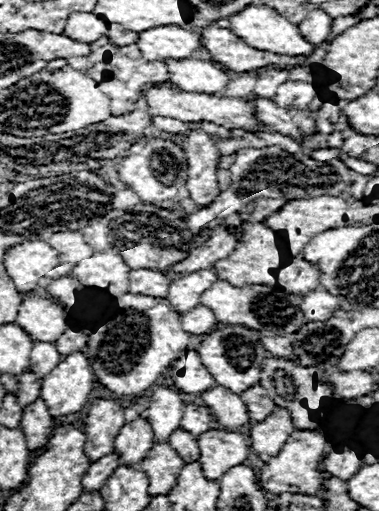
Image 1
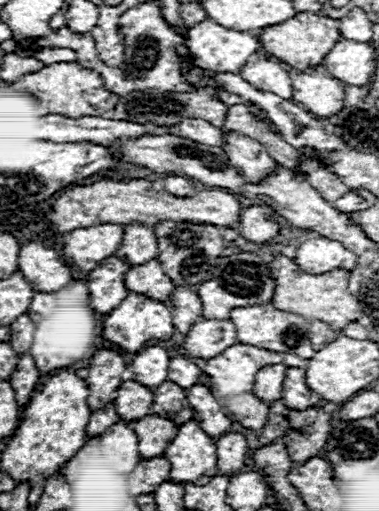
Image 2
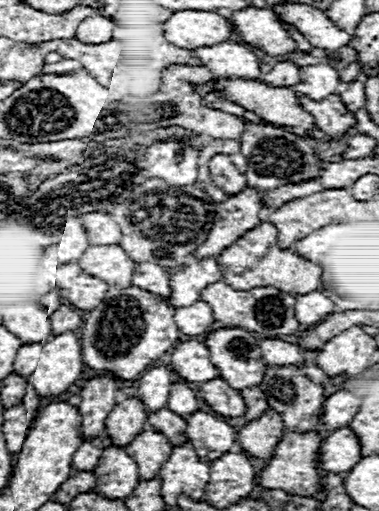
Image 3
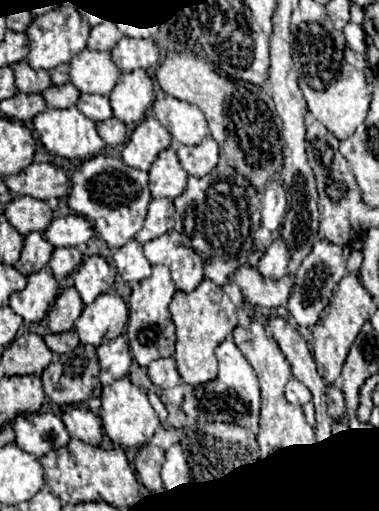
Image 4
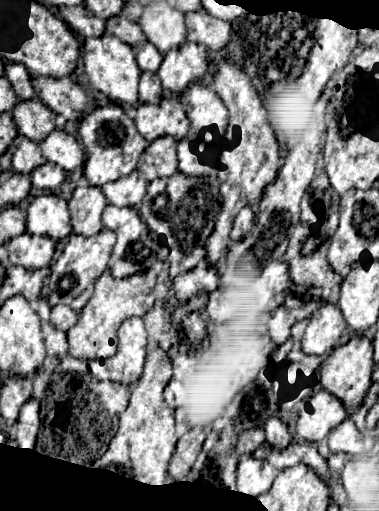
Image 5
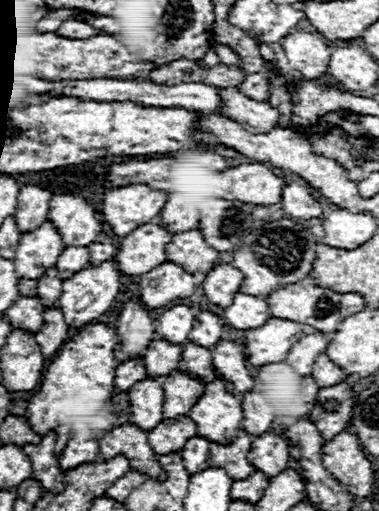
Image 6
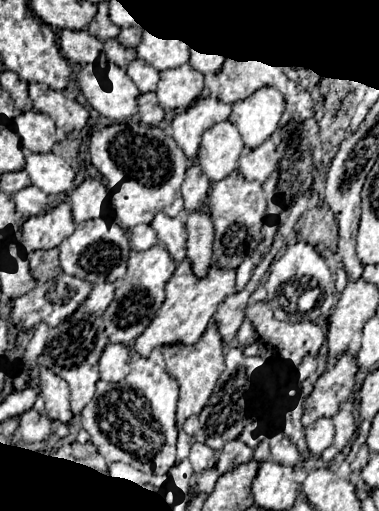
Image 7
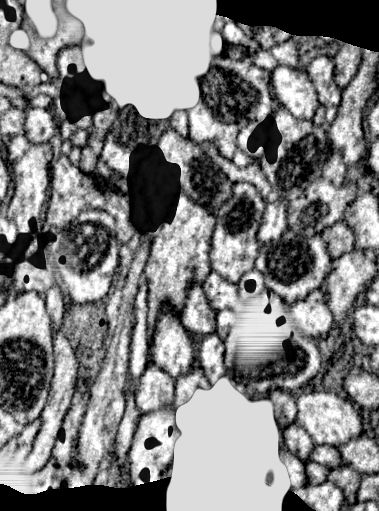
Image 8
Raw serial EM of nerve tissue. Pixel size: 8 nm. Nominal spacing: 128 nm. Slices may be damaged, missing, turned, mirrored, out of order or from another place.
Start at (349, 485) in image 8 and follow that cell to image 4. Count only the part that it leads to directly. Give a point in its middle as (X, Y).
(39, 81)

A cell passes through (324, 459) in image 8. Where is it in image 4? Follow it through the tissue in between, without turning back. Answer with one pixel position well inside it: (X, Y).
(65, 96)

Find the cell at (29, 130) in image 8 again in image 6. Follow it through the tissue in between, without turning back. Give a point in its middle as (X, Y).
(355, 67)

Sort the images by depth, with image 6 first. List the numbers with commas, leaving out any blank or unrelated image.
6, 2, 5, 4, 3, 1, 7, 8

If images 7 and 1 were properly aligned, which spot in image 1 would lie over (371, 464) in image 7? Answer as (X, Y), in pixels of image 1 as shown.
(300, 36)

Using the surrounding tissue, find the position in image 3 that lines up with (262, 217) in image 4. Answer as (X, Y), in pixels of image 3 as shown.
(185, 183)

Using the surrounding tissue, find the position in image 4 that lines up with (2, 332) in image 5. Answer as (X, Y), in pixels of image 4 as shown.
(113, 417)

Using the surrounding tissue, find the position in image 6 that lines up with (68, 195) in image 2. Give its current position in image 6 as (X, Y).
(96, 162)

